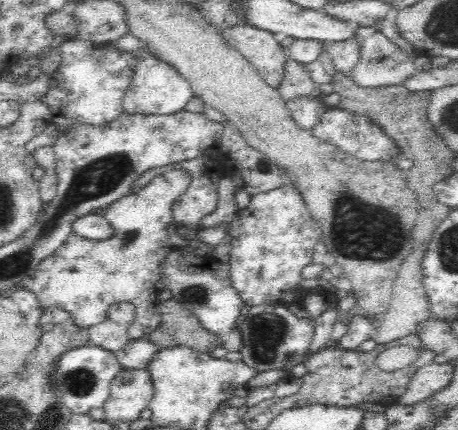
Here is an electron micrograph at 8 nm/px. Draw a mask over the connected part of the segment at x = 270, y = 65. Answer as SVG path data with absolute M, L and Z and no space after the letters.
M247 23L233 25L221 31L229 46L235 48L247 61L253 64L253 67L259 72L259 75L265 80L265 83L271 87L277 87L283 77L284 67L287 60L286 50L275 40L270 31L253 27Z

